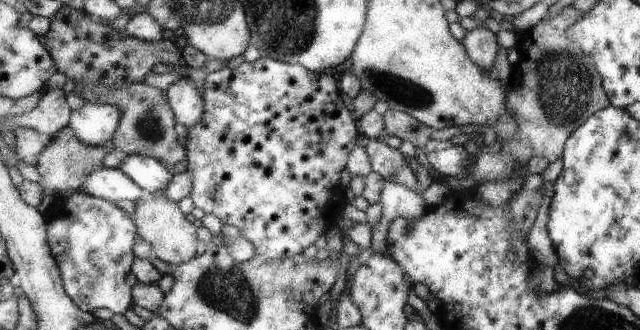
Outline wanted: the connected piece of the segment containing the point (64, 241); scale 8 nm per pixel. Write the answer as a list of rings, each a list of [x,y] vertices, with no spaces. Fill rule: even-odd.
[[[76,191],[69,198],[55,198],[54,203],[45,213],[45,218],[50,251],[58,262],[63,288],[71,301],[83,312],[106,308],[115,314],[124,314],[133,303],[132,288],[127,286],[125,278],[135,262],[134,246],[135,240],[139,238],[138,228],[129,213],[110,201]]]

